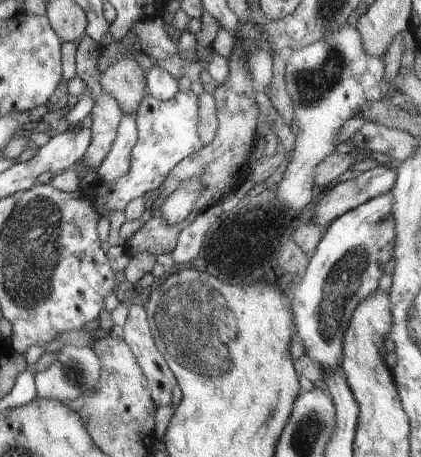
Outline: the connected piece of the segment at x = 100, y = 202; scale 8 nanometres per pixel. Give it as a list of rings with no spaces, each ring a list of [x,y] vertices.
[[[179,91],[173,99],[159,101],[152,95],[145,94],[136,113],[138,129],[137,143],[131,150],[129,171],[111,183],[99,182],[87,191],[87,200],[93,209],[105,211],[125,211],[127,203],[136,197],[153,191],[167,179],[169,172],[179,161],[192,153],[201,151],[205,145],[201,143],[198,133],[199,97],[193,92]]]

